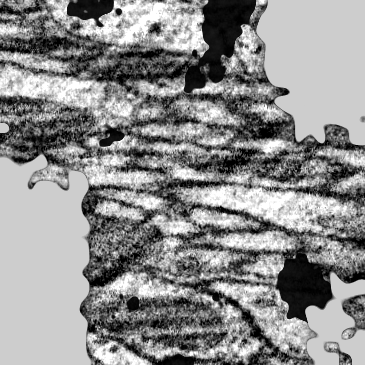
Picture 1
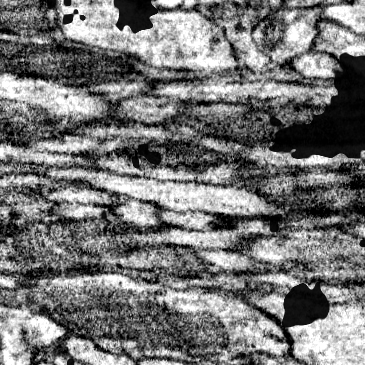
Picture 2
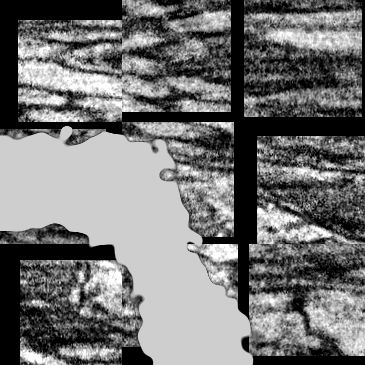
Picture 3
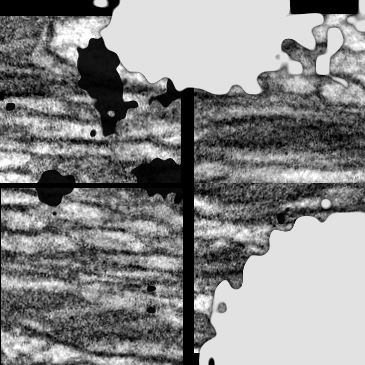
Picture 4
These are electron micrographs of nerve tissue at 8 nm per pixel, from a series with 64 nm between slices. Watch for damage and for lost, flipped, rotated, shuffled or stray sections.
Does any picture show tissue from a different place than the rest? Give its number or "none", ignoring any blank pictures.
none

